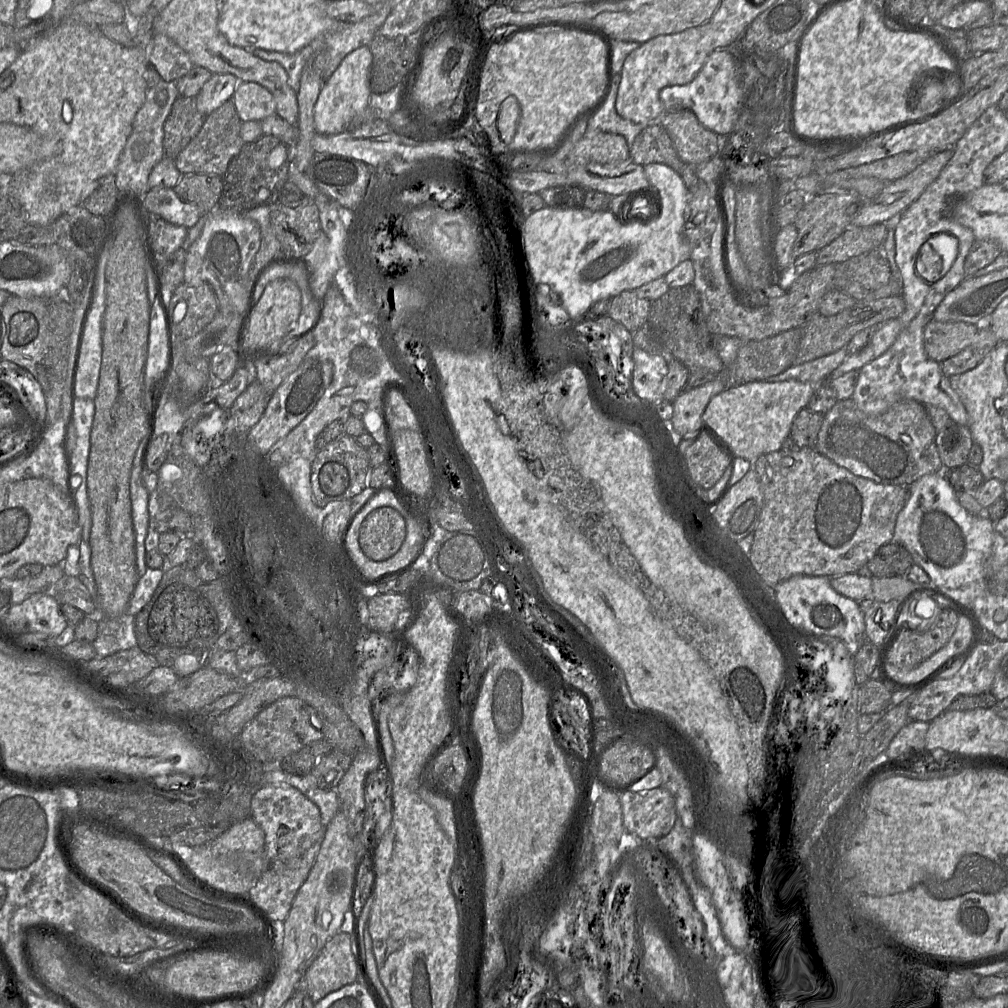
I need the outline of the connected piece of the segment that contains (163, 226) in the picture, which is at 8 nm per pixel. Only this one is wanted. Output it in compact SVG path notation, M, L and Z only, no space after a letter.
M146 214L151 246L156 254L156 262L162 265L165 258L182 248L188 235L188 228L157 219L155 214Z

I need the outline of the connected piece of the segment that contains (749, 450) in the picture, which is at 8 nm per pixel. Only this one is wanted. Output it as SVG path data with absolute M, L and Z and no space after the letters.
M756 380L738 384L709 401L702 415L703 423L712 427L729 444L737 457L754 462L763 454L782 449L796 415L807 407L818 386L798 380Z

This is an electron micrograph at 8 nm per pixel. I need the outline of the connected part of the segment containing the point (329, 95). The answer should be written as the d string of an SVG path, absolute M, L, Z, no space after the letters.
M368 46L348 54L331 77L324 82L314 107L314 124L317 134L334 135L351 127L352 120L367 109L370 90L372 52Z

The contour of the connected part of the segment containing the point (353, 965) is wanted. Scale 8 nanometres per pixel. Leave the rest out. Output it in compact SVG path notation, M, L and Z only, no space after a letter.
M353 929L352 934L339 931L327 941L299 981L298 990L295 992L307 992L316 1003L327 994L355 982L357 971L363 979L357 944L356 955L352 952L351 935L356 944Z

